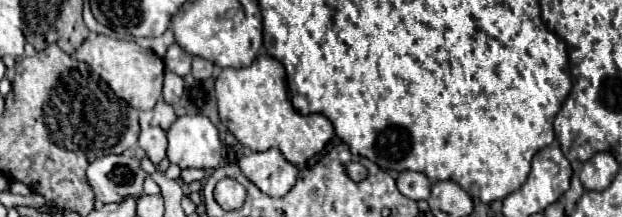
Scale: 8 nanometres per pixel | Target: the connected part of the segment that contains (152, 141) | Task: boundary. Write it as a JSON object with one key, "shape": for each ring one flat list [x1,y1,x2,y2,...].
{"shape":[[151,126,141,130,139,134,139,146,145,150,145,154,149,156,149,160,153,164,159,164,165,158,165,150,167,150,167,136,161,128]]}

